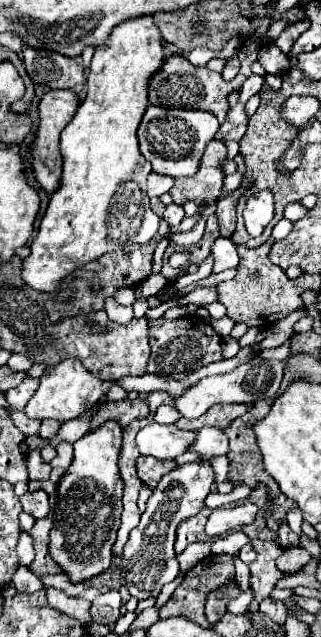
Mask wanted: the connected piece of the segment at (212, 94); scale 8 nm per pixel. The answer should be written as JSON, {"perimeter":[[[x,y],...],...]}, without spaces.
{"perimeter":[[[276,21],[269,27],[268,36],[265,41],[251,40],[251,42],[243,44],[237,54],[241,62],[241,67],[233,82],[223,82],[221,74],[213,74],[205,66],[195,66],[185,56],[179,56],[179,54],[165,56],[163,66],[149,80],[149,104],[165,106],[165,108],[209,110],[209,112],[213,112],[219,118],[219,122],[223,122],[225,120],[225,114],[229,110],[229,106],[227,106],[227,94],[231,90],[239,90],[243,86],[243,82],[251,76],[251,62],[257,60],[259,48],[264,44],[273,43],[280,33],[291,24],[288,21]]]}

